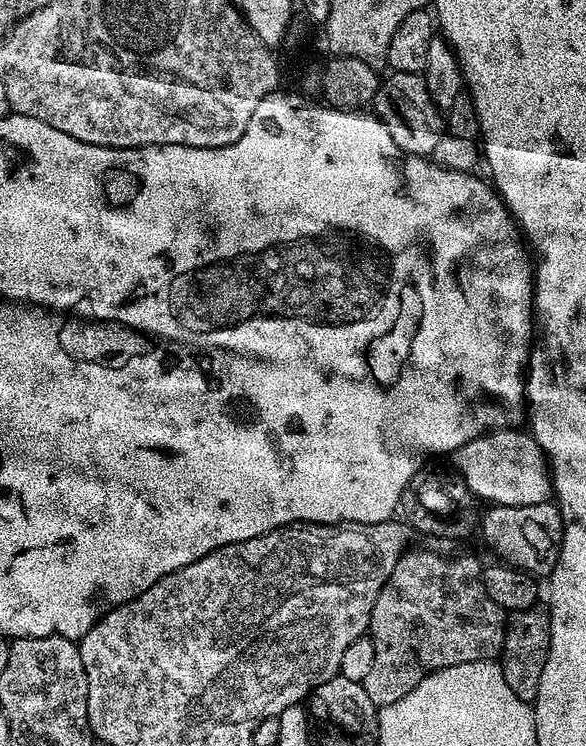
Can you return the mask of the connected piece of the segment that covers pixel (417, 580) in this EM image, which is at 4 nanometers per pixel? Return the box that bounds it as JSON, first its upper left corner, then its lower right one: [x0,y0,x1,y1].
[362,548,506,709]

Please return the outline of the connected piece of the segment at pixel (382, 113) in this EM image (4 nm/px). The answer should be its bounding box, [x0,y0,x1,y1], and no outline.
[370,71,446,157]

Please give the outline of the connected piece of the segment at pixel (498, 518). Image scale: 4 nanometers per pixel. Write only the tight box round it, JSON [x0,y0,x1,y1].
[478,502,564,578]

